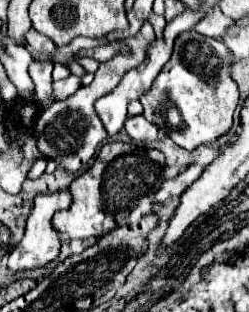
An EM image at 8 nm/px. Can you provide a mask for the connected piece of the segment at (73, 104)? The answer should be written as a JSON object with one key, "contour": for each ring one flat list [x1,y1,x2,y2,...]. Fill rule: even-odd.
{"contour":[[145,22,135,36,127,38,127,42,133,48,133,54,131,56,115,54,109,62,103,62,99,66,99,70,95,72,95,80,89,86,83,86,81,90,77,90,67,100,55,102,51,108,47,108,47,110,43,110,43,112,37,114,35,130,37,130,37,146,39,146,39,152,45,154,47,158,55,160,67,172,81,170,97,154,97,148,107,140,107,132,105,132,101,120,97,118,95,110,93,110,93,104,95,104,97,98,101,98,109,90,113,90,121,82,121,78,125,76,125,72,129,72,129,68,137,68,137,64,141,64,145,60,147,48,155,42,155,32,153,32,151,24]]}

